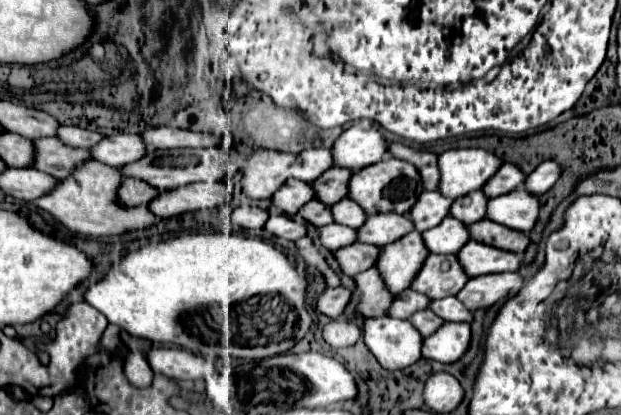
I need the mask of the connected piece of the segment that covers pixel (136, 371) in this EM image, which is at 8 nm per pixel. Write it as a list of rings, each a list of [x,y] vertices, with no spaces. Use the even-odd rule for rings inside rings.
[[[130,351],[130,355],[126,357],[124,375],[126,375],[128,383],[132,383],[132,387],[136,387],[136,389],[150,387],[150,381],[154,379],[152,369],[148,367],[144,355],[138,353],[138,351]]]

